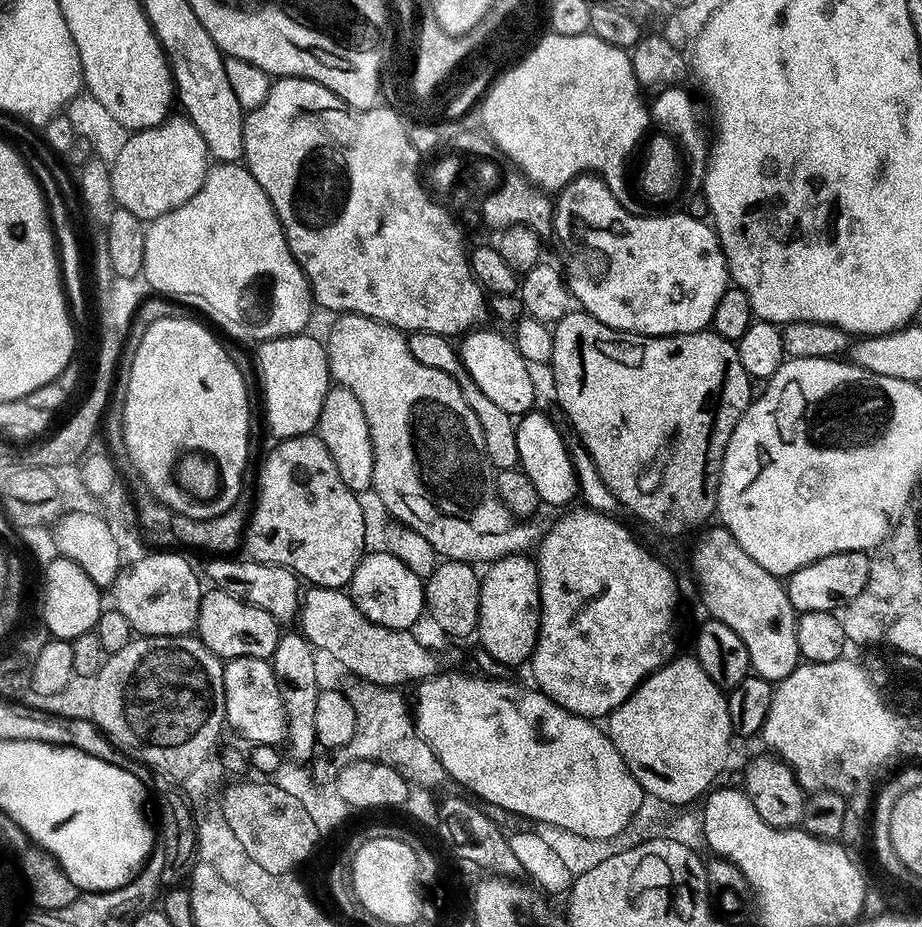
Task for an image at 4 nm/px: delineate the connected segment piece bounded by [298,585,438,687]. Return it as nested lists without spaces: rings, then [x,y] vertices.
[[[309,587],[302,596],[301,633],[305,640],[317,651],[326,652],[342,667],[354,673],[357,679],[384,687],[415,685],[421,680],[437,675],[437,653],[422,646],[413,633],[398,628],[383,627],[370,622],[357,608],[351,595],[339,588]]]

